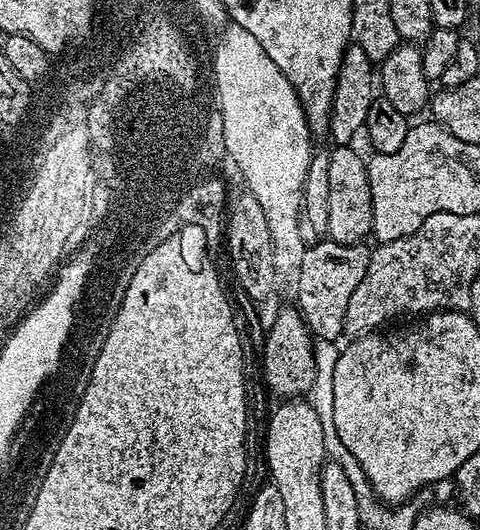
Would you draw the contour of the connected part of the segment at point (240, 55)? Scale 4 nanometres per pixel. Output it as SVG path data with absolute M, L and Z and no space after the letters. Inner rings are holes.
M229 24L224 36L224 45L220 48L218 93L224 98L225 129L227 130L228 148L236 154L241 169L247 174L243 182L247 192L258 199L262 211L266 211L266 223L270 226L270 239L274 243L274 271L281 286L295 286L306 240L300 234L300 212L304 209L304 184L308 181L308 172L312 169L312 141L314 135L308 129L308 120L302 103L286 75L278 71L274 59L266 55L262 43L246 31L246 27Z

